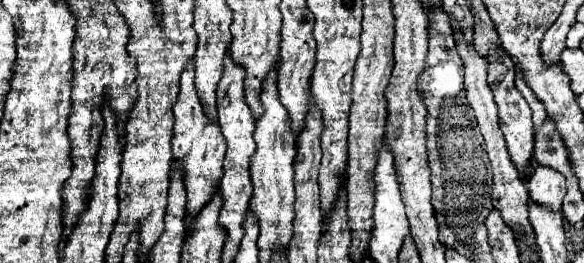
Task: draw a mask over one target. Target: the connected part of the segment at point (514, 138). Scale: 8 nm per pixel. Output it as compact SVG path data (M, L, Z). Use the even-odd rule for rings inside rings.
M495 46L493 50L489 50L487 60L489 60L487 82L495 94L495 104L499 108L499 122L501 122L501 130L507 140L507 150L509 150L511 160L517 166L517 170L523 172L523 168L533 158L533 134L535 132L533 132L533 124L531 124L531 108L525 102L525 98L521 96L521 92L515 88L515 62L509 58L509 54L505 54L505 50L501 46Z

